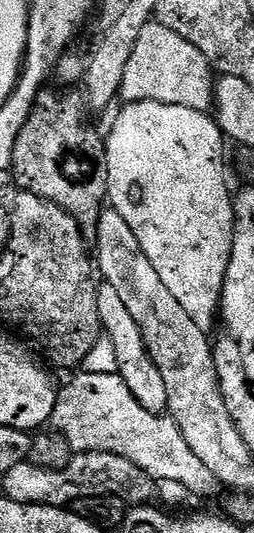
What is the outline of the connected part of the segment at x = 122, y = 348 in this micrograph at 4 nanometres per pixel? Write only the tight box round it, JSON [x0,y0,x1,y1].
[96,282,168,415]

